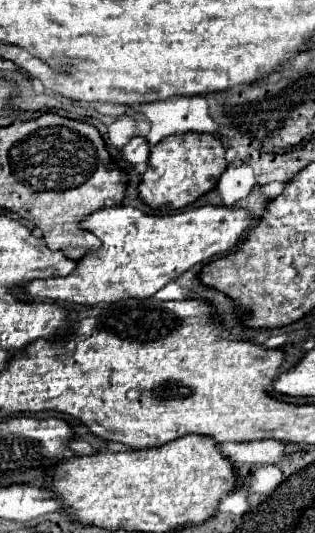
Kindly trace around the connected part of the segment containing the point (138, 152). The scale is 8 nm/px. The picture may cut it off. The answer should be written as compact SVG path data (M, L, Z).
M133 137L123 149L121 149L121 157L123 161L137 165L137 163L145 163L149 159L149 145L143 137Z

